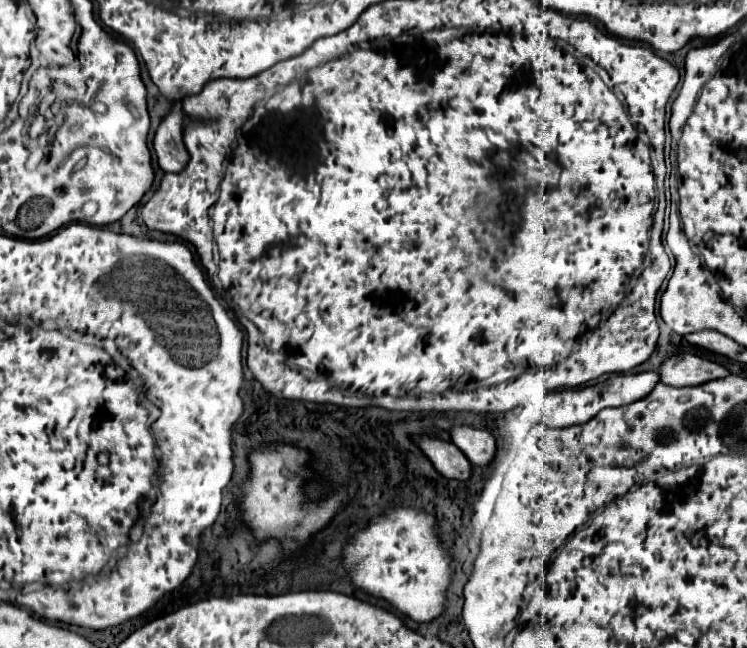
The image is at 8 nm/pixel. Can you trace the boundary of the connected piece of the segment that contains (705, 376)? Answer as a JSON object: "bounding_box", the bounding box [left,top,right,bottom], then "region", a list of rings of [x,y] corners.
{"bounding_box":[659,354,727,386],"region":[[[693,354],[671,356],[659,368],[659,378],[667,386],[699,386],[707,380],[723,378],[727,374],[727,368],[723,368],[721,364]]]}

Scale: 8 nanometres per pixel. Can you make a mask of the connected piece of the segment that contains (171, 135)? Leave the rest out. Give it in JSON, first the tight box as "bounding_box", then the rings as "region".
{"bounding_box":[153,104,189,172],"region":[[[175,104],[171,114],[161,122],[155,132],[153,148],[157,154],[157,162],[163,172],[181,172],[189,160],[187,148],[183,144],[181,130],[181,104]]]}

